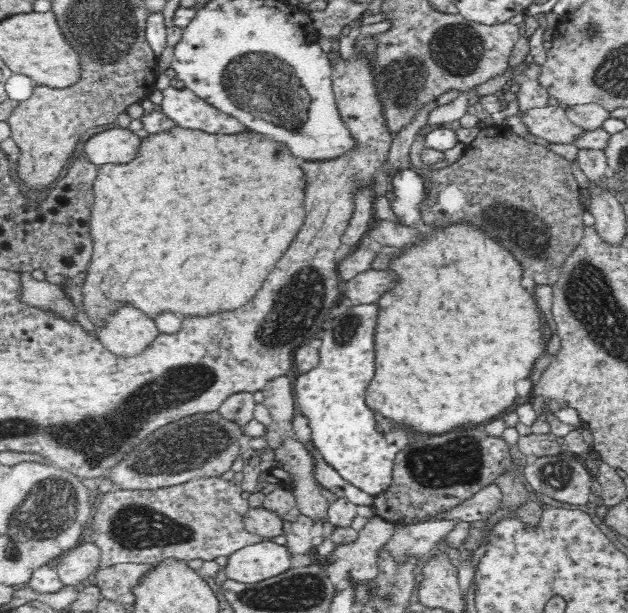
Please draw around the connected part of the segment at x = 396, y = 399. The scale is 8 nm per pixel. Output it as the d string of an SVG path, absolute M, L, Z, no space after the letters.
M460 222L458 226L456 224L450 224L450 226L446 226L446 228L442 228L442 230L432 230L429 231L428 240L422 244L420 242L420 246L412 246L410 250L406 248L404 250L404 256L396 256L396 260L394 262L389 263L390 268L396 268L398 270L398 274L402 274L402 284L398 286L398 288L394 288L394 292L390 292L390 294L386 294L382 300L380 300L380 306L382 306L382 310L380 310L380 318L378 318L378 330L376 330L376 372L372 383L370 384L369 390L365 395L365 404L374 415L380 414L382 418L388 418L388 421L394 425L394 427L400 426L400 429L406 428L406 430L412 430L412 432L418 432L418 434L428 434L427 437L430 436L440 436L440 434L446 434L446 432L452 432L452 430L456 430L456 428L464 428L464 426L472 426L472 428L483 428L486 426L488 422L492 422L492 420L496 420L497 418L501 418L506 412L514 409L516 407L516 398L518 398L518 392L516 392L516 383L520 382L520 380L526 380L526 378L530 378L532 372L532 368L534 368L534 364L536 364L536 360L542 356L542 352L544 352L544 340L542 340L542 322L540 322L540 316L538 316L538 310L536 310L536 302L534 302L534 298L532 298L532 294L528 294L522 286L520 286L520 282L522 280L522 269L518 264L518 261L512 256L511 252L508 252L503 246L500 246L494 240L490 240L486 234L480 234L480 230L478 230L477 226L470 226L469 224L464 224Z

